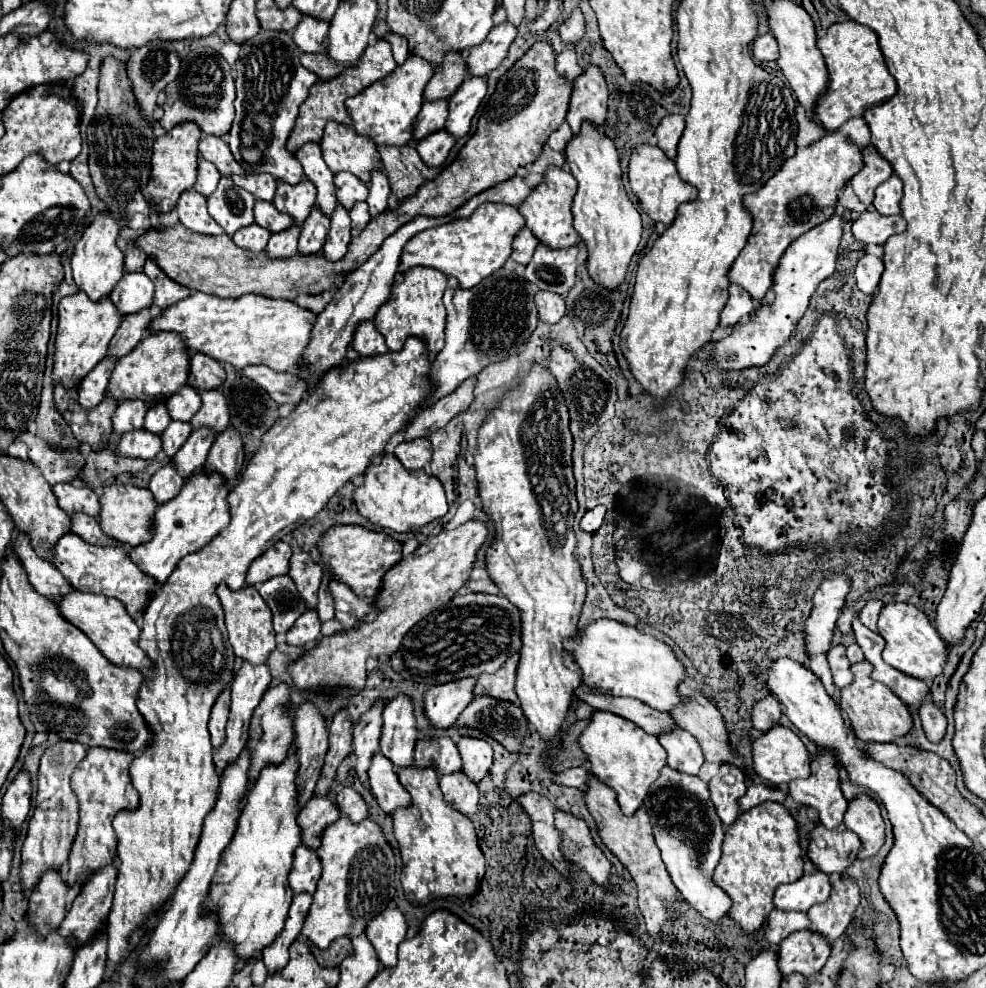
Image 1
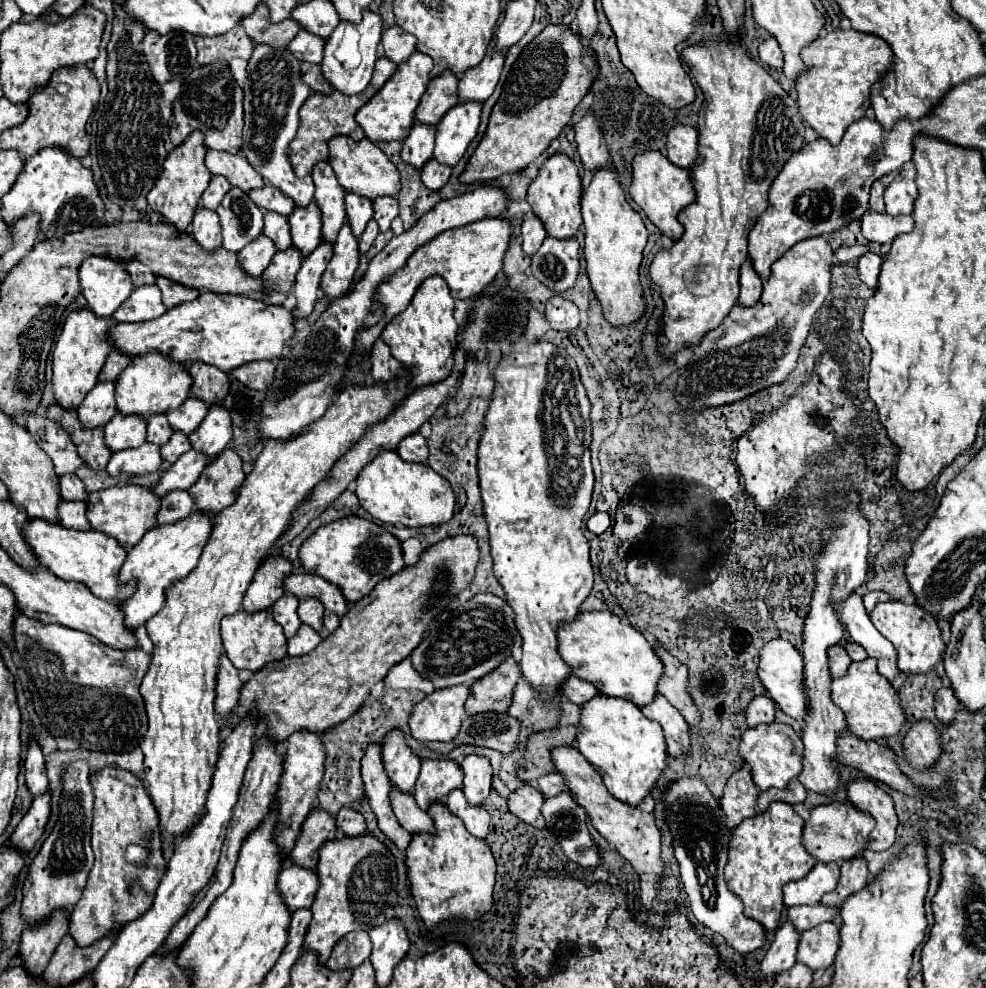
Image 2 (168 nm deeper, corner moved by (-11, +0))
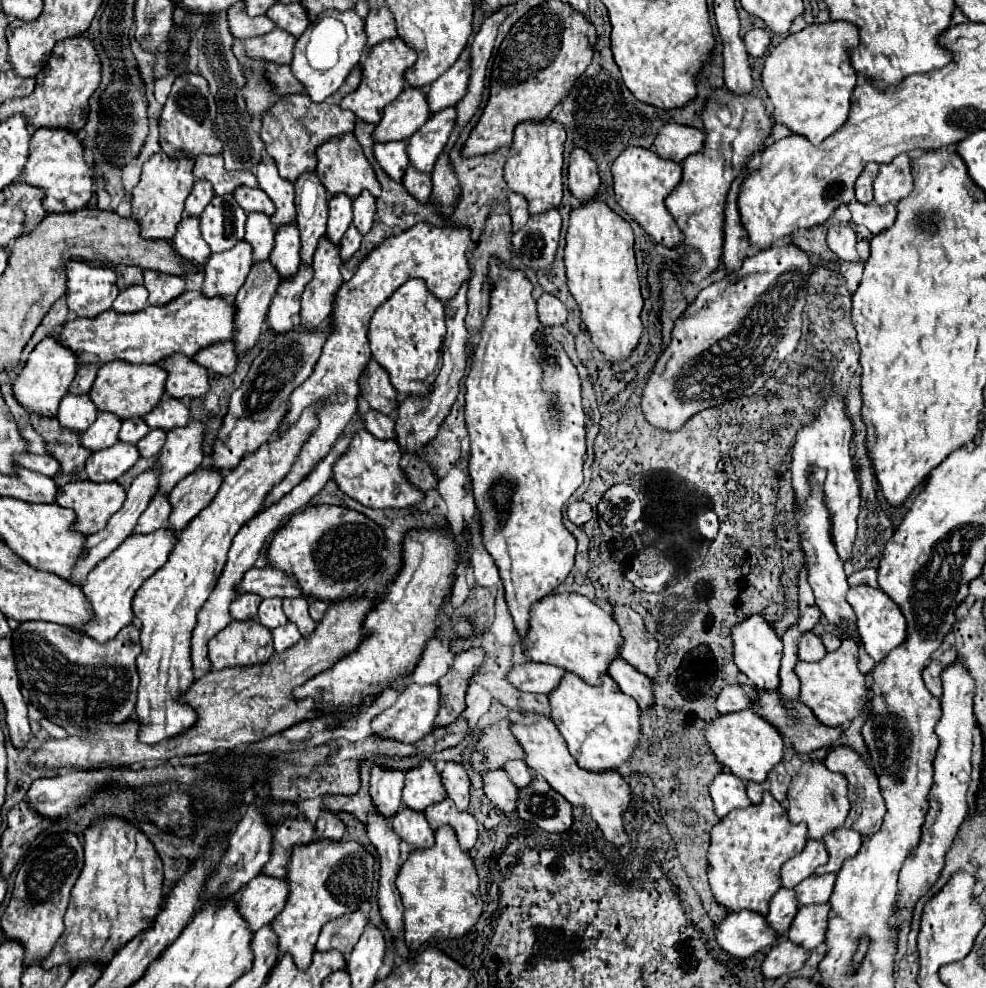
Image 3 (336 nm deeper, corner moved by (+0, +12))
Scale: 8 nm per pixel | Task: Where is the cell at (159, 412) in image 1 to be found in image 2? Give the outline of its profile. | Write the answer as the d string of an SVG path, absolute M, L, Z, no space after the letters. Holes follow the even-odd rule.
M163 414L147 420L147 442L155 444L155 446L163 446L171 438L171 434L173 434L173 430Z

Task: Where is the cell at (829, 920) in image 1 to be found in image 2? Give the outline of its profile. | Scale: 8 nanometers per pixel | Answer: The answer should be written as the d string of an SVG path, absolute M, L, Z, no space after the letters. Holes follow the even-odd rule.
M863 854L843 862L837 888L833 892L827 892L821 898L821 902L827 904L827 906L837 906L839 908L847 896L851 896L855 890L865 888L865 884L869 882L867 876L869 876L869 870L867 870L867 860L863 858Z

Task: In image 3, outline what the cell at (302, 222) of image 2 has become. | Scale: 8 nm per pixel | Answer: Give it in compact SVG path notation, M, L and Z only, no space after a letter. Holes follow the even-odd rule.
M296 222L284 224L276 230L276 246L270 260L282 278L296 272L296 266L300 264L300 230Z

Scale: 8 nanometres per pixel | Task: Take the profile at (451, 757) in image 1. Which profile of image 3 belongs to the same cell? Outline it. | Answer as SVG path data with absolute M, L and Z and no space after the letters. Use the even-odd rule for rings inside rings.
M422 760L420 766L406 770L406 784L402 802L412 810L426 810L430 804L440 802L446 796L444 782L432 760Z

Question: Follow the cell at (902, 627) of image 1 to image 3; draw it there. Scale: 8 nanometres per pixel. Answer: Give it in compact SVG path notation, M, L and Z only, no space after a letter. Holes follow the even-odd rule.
M870 586L850 588L848 602L858 616L858 632L862 636L864 648L870 654L870 658L874 658L876 664L882 662L888 656L890 650L894 650L894 648L898 648L900 644L906 642L906 636L908 636L906 618L902 614L900 606L890 596L884 596L880 588L870 588Z

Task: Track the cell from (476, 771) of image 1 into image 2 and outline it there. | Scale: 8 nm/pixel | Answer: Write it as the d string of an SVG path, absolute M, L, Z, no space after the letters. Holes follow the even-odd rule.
M467 756L463 768L463 794L471 806L481 806L491 792L491 764L483 756Z

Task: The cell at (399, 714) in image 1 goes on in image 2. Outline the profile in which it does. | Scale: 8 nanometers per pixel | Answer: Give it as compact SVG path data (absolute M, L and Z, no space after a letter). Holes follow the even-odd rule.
M393 730L391 734L387 734L381 758L383 758L383 766L391 786L401 790L403 794L411 794L415 780L419 776L421 760L405 744L405 738L399 730Z

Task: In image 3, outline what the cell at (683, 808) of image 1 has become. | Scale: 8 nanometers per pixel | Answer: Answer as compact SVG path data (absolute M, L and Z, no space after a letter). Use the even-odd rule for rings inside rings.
M728 912L716 926L718 944L734 956L752 956L754 952L776 944L776 934L768 930L764 916L756 912Z

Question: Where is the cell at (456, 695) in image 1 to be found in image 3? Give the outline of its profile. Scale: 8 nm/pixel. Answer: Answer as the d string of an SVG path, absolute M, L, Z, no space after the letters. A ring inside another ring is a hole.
M410 684L390 708L386 708L382 714L378 714L372 720L372 730L384 738L396 738L402 742L416 742L434 730L434 720L438 716L438 710L440 710L438 684L428 684L428 686Z

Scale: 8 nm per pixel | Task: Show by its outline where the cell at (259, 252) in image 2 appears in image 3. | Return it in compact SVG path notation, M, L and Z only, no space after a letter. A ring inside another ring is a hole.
M240 240L228 252L212 254L204 266L206 278L202 284L202 292L206 296L234 298L244 284L244 278L250 272L252 264L252 246L246 240Z

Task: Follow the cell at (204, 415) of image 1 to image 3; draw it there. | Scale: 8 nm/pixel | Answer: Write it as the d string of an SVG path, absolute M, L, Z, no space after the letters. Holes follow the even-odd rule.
M190 420L186 426L168 432L168 440L158 456L158 464L162 468L158 492L170 492L178 480L202 464L204 430L206 424L202 420Z

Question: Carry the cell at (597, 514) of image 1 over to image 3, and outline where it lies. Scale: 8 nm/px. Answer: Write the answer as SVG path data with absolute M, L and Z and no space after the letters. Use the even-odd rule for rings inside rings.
M572 502L568 506L568 518L576 524L576 526L584 526L590 518L592 518L592 506L586 502Z

